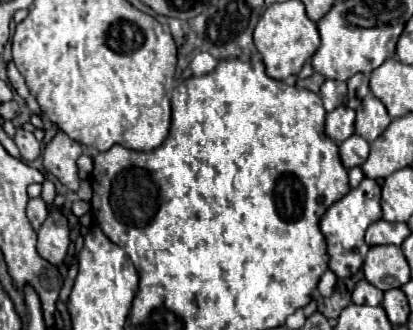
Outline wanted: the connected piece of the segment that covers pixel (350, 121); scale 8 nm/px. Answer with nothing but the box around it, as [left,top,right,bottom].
[326,106,354,142]

